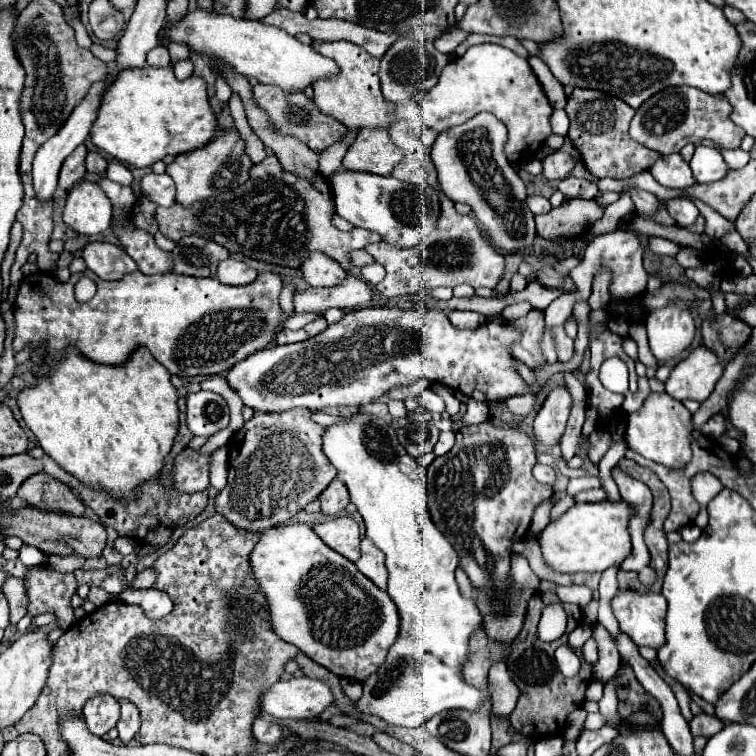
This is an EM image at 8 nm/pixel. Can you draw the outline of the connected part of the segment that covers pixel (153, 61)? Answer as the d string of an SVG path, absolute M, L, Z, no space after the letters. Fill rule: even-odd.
M156 46L147 54L147 64L154 67L167 67L171 64L171 58L167 47Z

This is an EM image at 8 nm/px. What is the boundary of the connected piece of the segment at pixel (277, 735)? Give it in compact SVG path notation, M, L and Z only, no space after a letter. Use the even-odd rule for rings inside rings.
M255 720L253 722L253 736L261 744L265 744L265 746L275 746L281 740L283 732L281 732L281 726L277 726L277 724L263 722L263 720Z

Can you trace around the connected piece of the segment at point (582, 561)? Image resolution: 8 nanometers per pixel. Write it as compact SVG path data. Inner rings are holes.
M623 500L575 504L559 520L551 522L551 524L567 524L567 552L563 548L555 548L551 552L551 564L559 570L567 570L567 574L573 574L573 572L603 572L609 566L623 562L625 556L631 552L631 538L627 532L627 522L631 514L633 508Z

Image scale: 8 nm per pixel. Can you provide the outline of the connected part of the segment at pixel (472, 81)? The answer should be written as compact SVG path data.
M497 44L471 46L461 58L451 60L431 92L421 96L423 124L437 134L467 122L479 112L491 112L507 126L509 140L505 144L505 154L511 164L535 156L543 142L553 134L549 124L553 108L529 62Z

